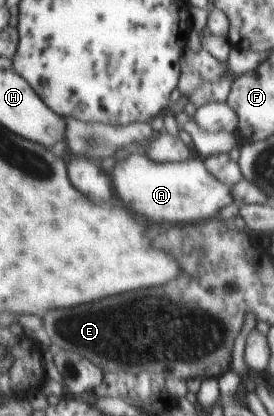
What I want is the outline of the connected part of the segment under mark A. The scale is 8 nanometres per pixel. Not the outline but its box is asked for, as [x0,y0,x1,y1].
[113,153,233,223]

